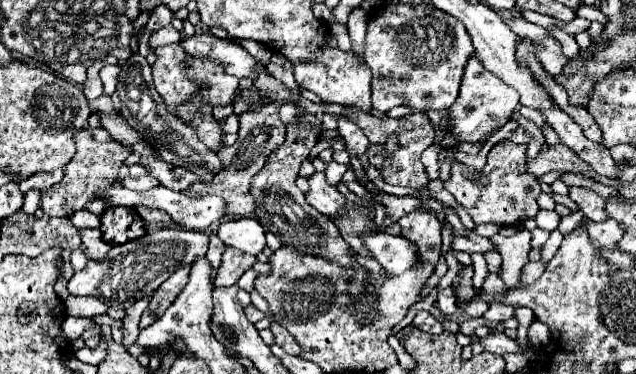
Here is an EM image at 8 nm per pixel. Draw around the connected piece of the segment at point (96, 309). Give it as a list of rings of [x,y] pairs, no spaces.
[[[69,295],[65,301],[65,312],[69,316],[94,317],[105,314],[107,305],[95,297],[75,297]]]

